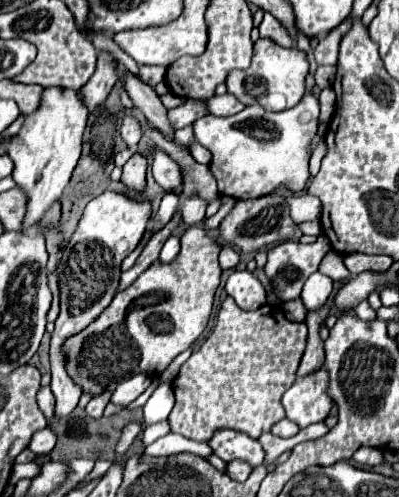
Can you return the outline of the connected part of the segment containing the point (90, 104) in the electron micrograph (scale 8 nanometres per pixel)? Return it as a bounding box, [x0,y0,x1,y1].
[79,52,117,112]

